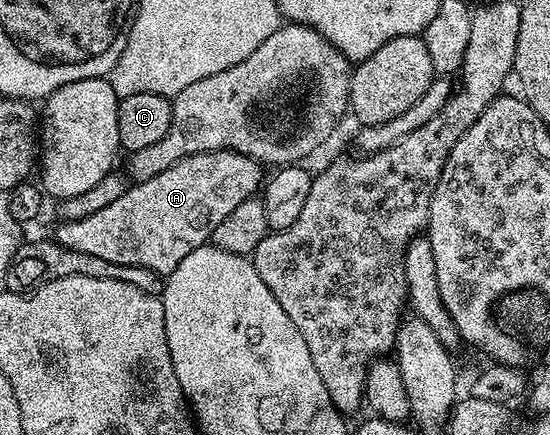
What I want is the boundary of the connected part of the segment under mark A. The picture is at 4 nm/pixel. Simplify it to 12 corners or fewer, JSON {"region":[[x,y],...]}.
{"region":[[228,149],[132,184],[60,245],[173,272],[264,166]]}

